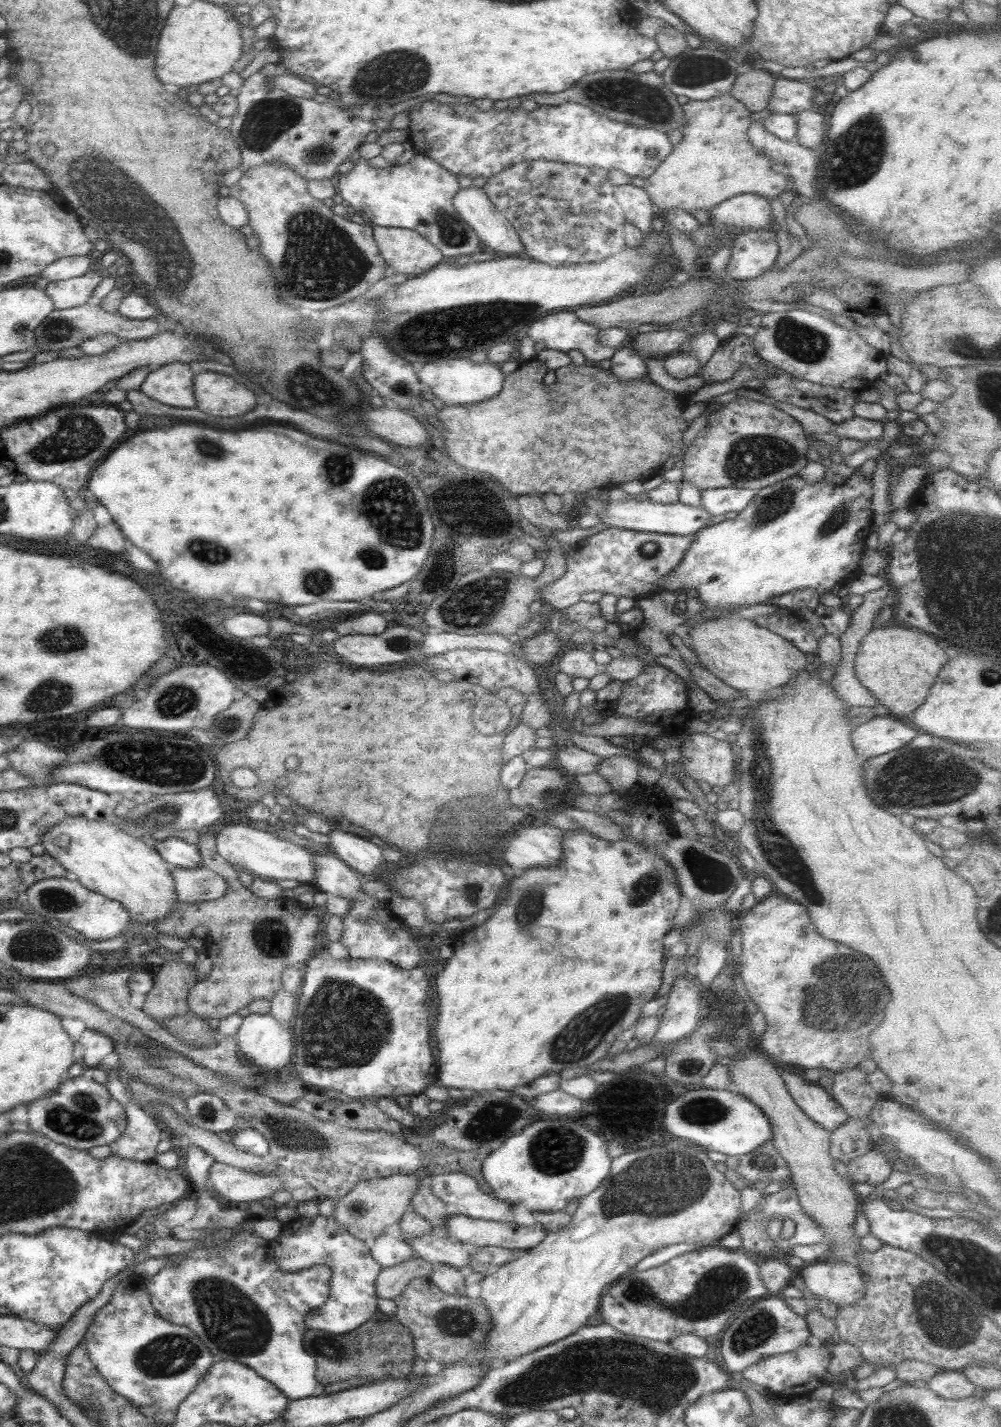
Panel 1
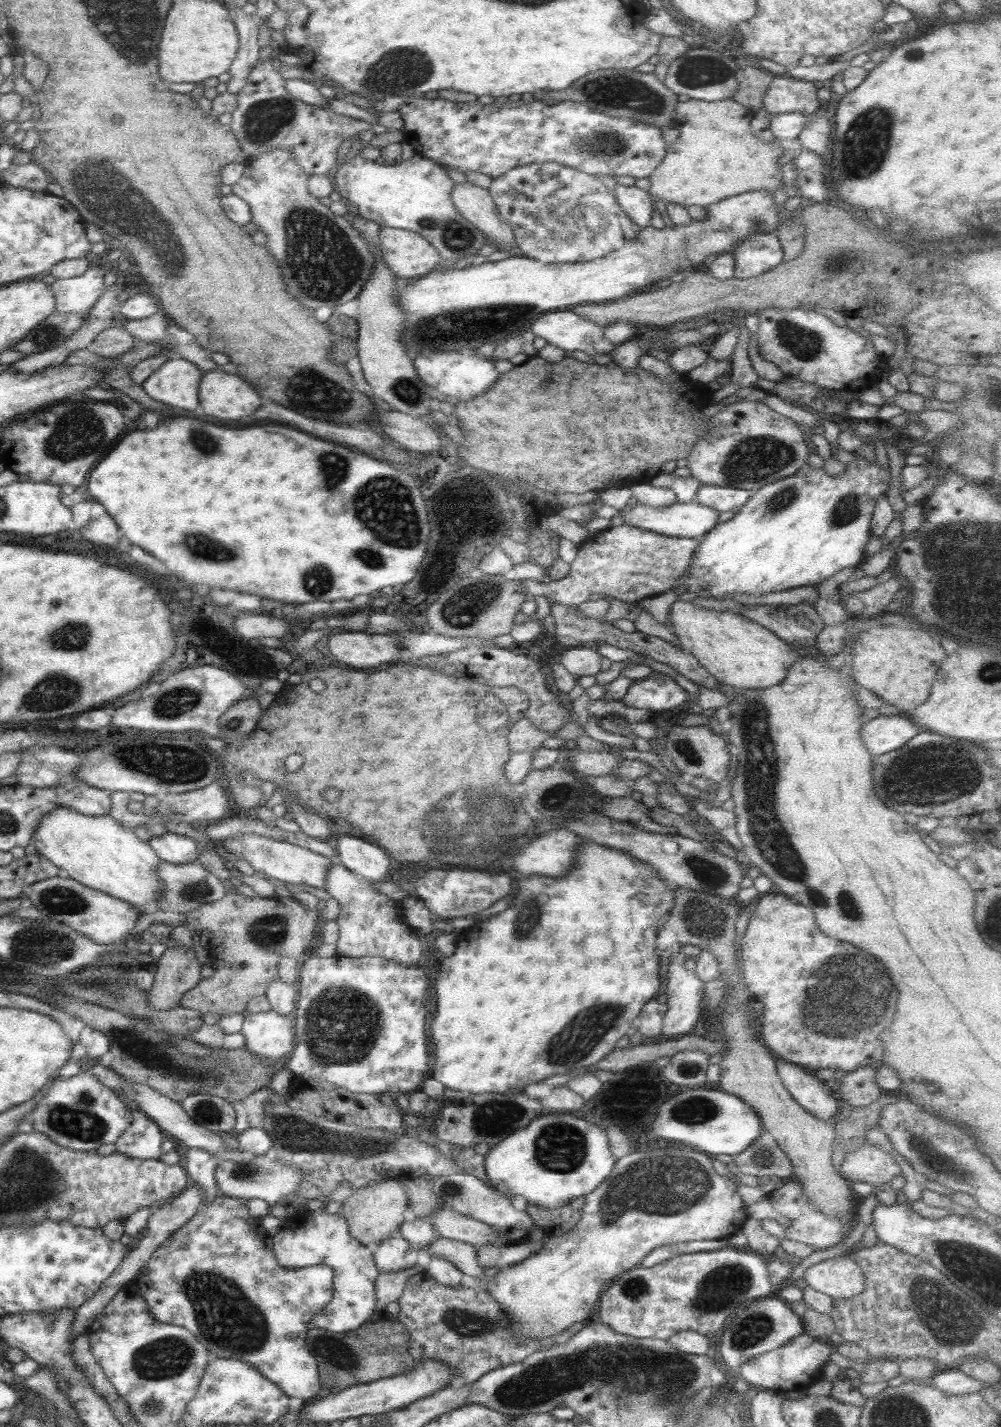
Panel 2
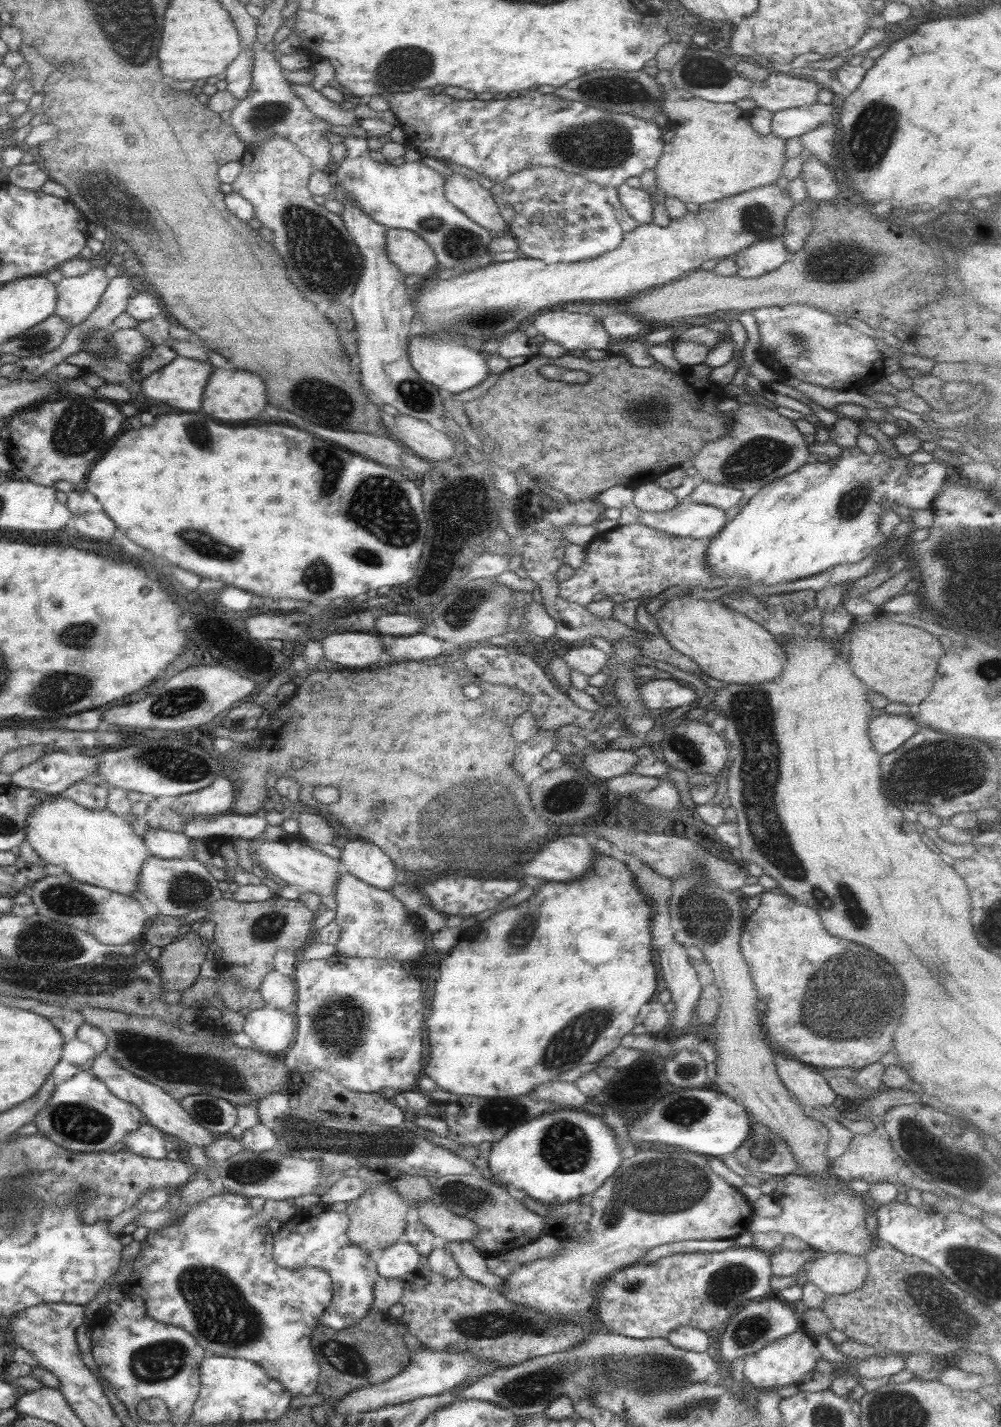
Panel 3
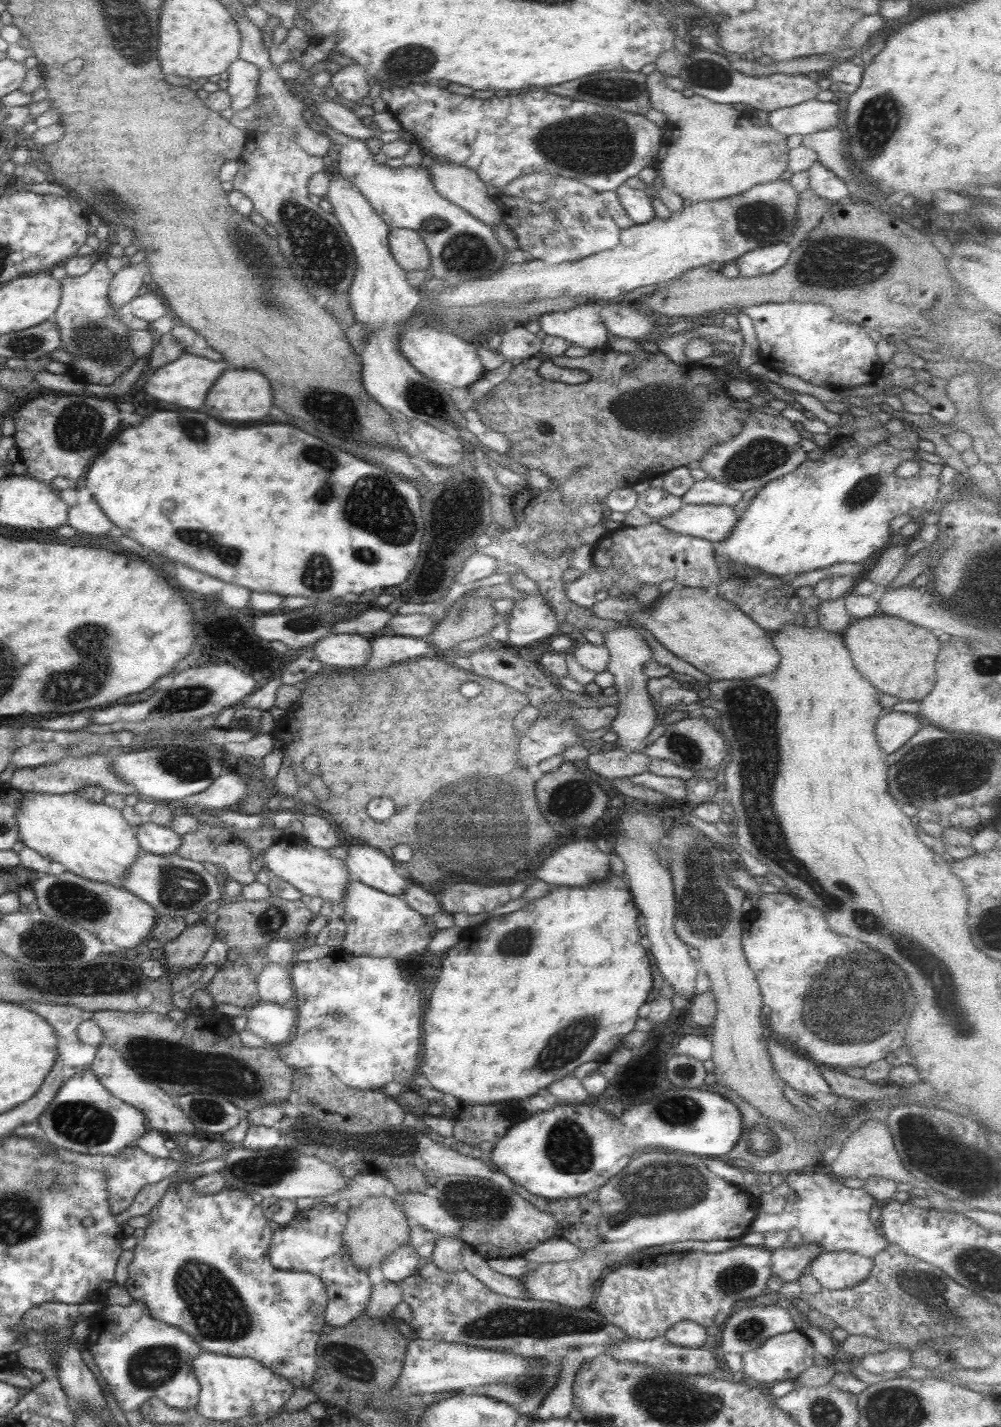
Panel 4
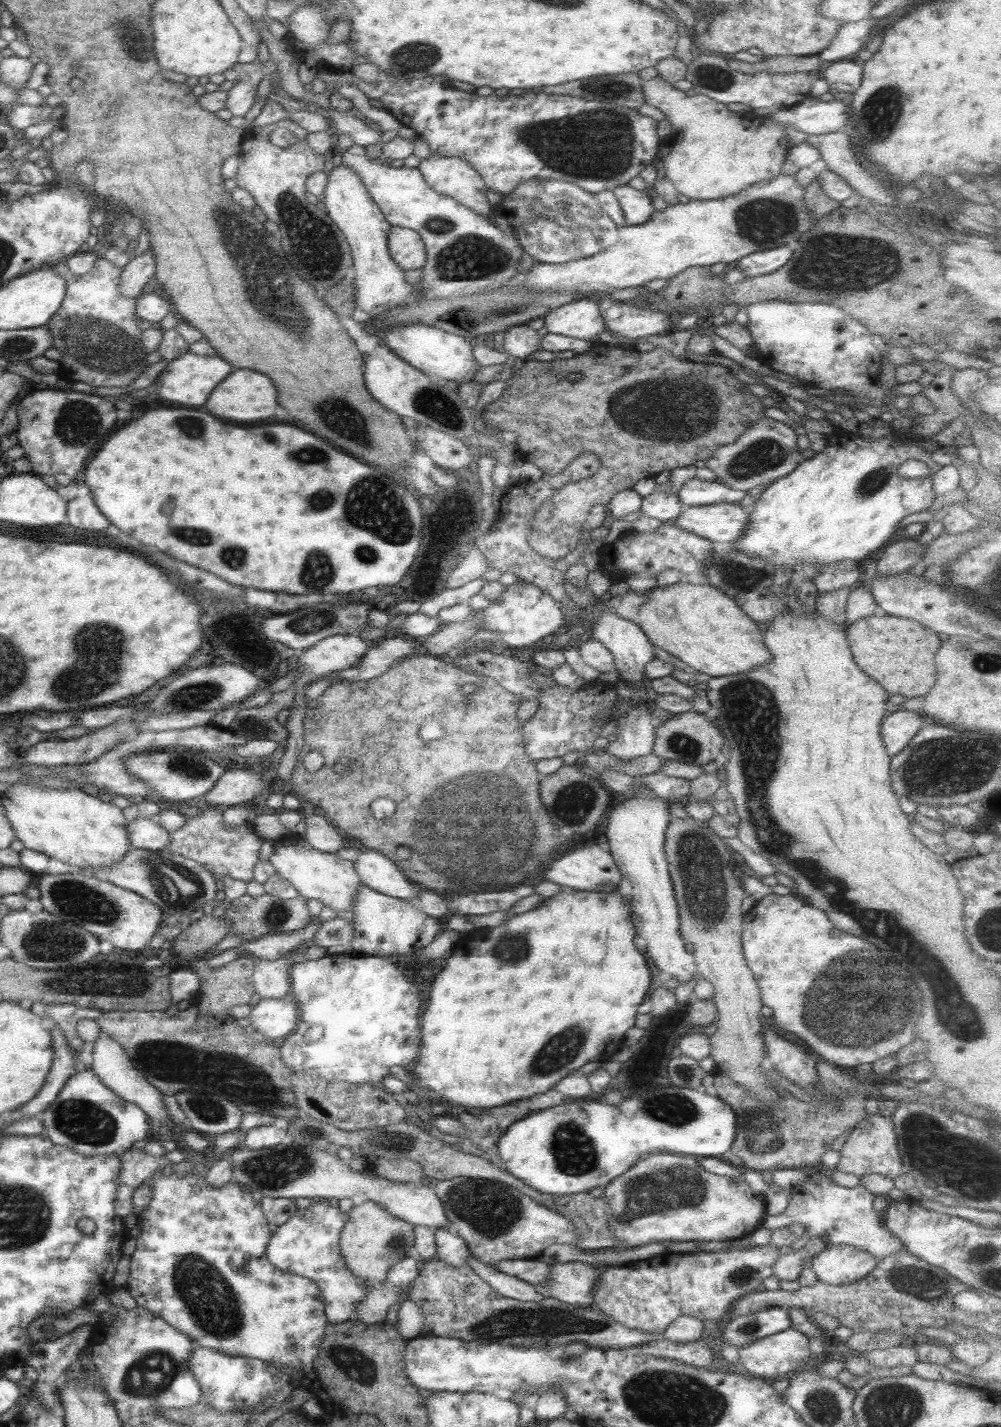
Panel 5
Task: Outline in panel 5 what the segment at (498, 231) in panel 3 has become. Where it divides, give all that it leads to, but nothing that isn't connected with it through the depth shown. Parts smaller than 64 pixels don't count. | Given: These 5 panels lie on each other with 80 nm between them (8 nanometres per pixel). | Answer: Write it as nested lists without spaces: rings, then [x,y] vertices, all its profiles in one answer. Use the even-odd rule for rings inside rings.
[[[433,154],[422,159],[417,169],[428,188],[435,193],[447,196],[457,204],[492,219],[493,206],[486,200],[486,186],[468,162]]]

